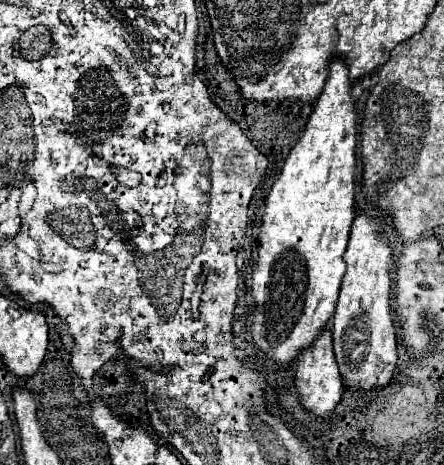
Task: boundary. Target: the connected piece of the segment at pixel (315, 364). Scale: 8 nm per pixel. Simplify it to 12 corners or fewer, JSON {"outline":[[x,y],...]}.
{"outline":[[331,332],[297,360],[299,402],[327,416],[343,396]]}

